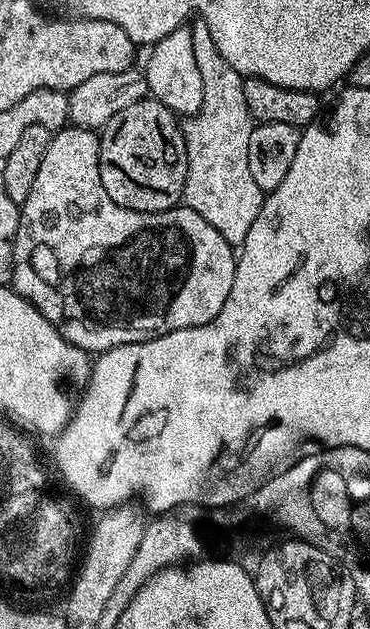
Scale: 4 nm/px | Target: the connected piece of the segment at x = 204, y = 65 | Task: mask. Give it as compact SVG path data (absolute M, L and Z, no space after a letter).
M195 31L192 35L192 48L196 50L196 63L200 71L200 79L204 79L204 103L200 103L200 111L193 117L185 118L182 125L184 143L187 145L187 179L183 188L181 200L185 208L196 211L224 239L228 244L240 247L244 243L244 238L248 236L248 231L252 228L252 223L256 215L260 215L262 206L263 191L252 183L252 174L248 171L248 139L252 135L256 124L248 111L248 103L244 103L243 78L216 51L216 43L212 43L212 35L205 31Z

